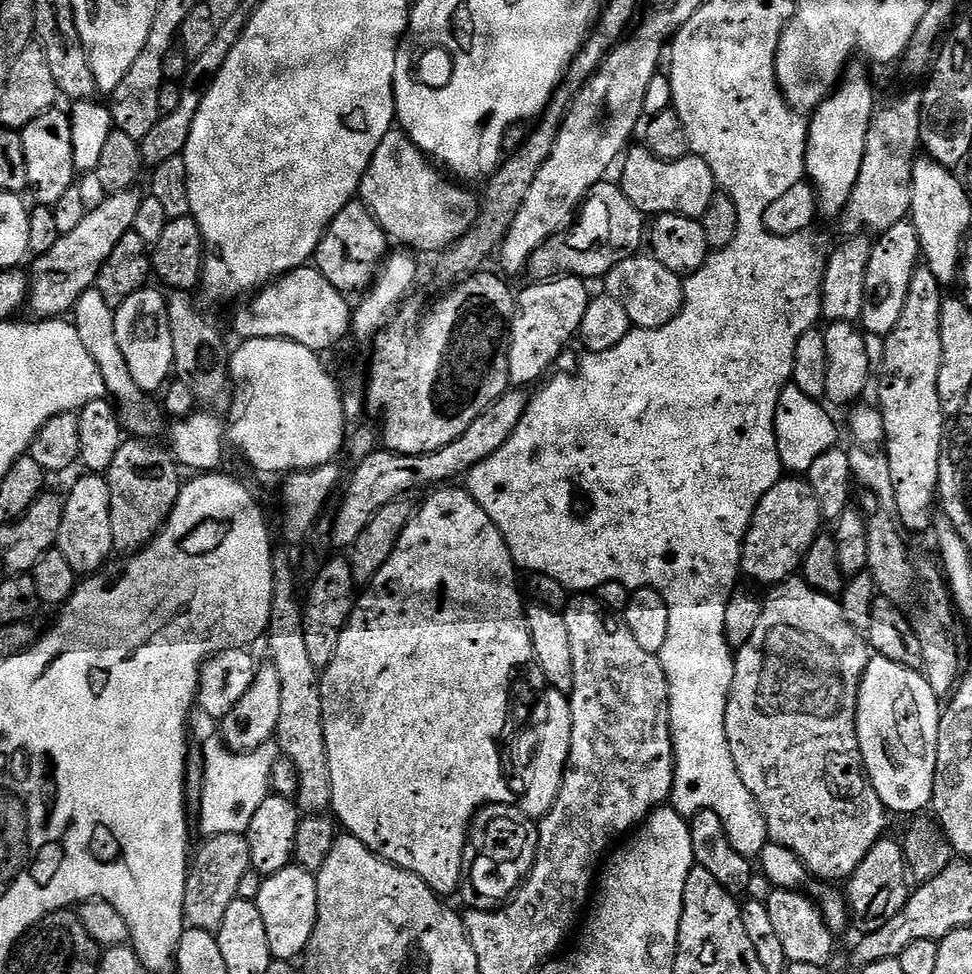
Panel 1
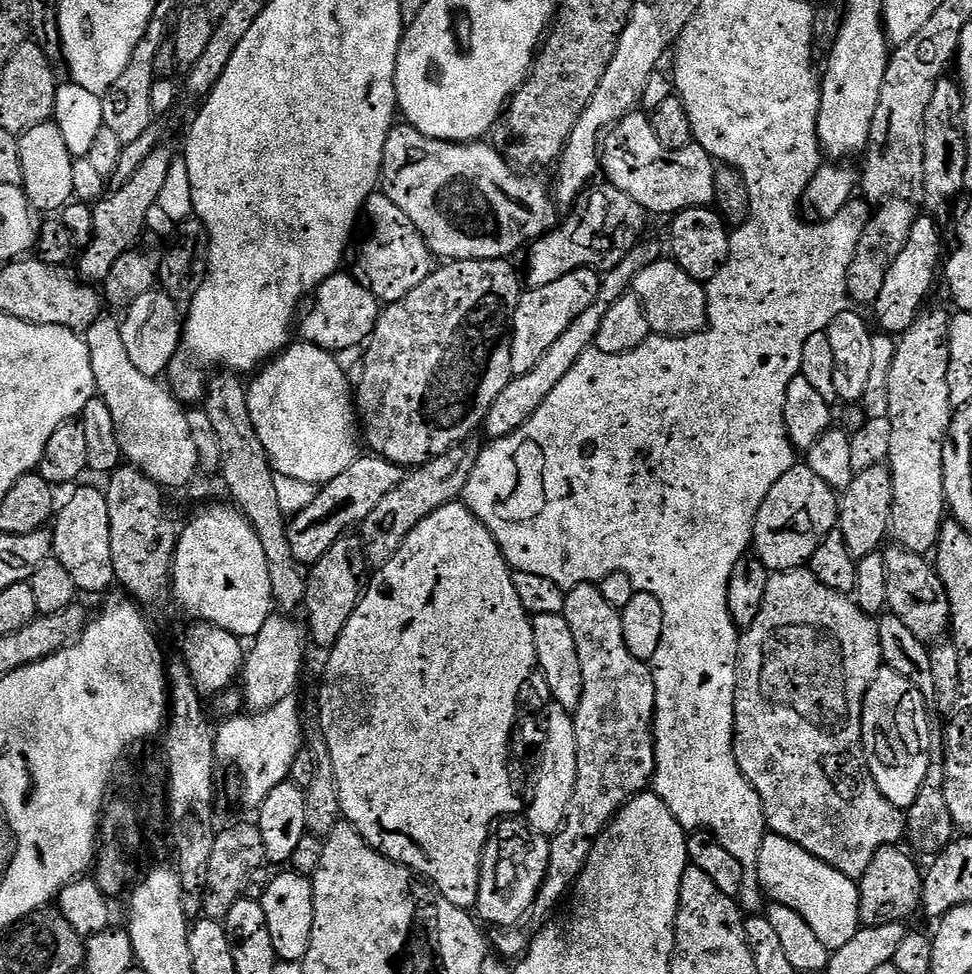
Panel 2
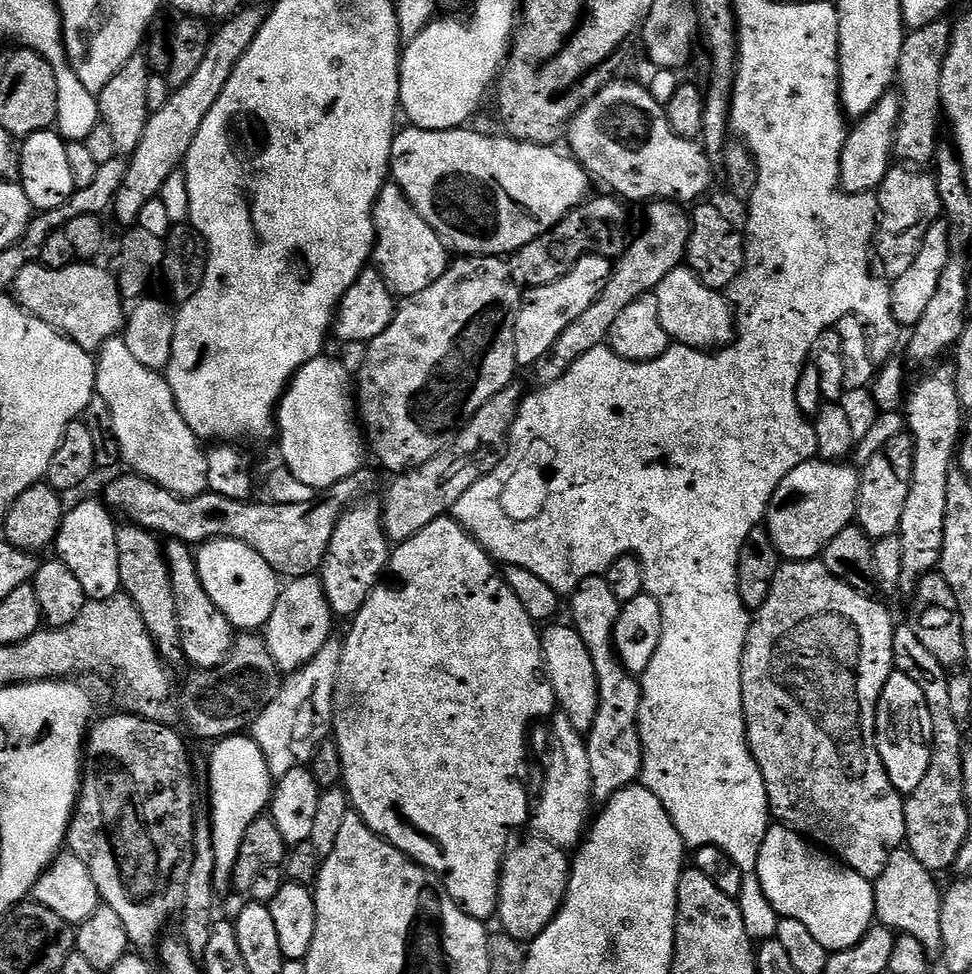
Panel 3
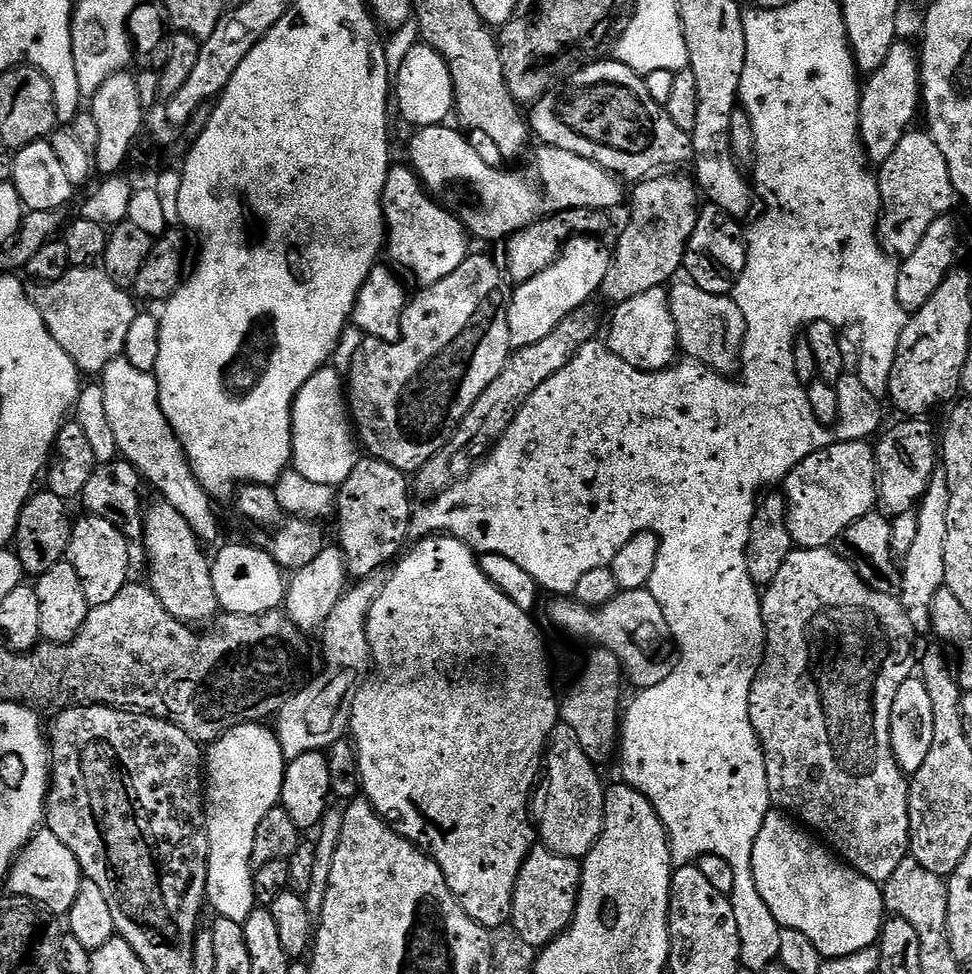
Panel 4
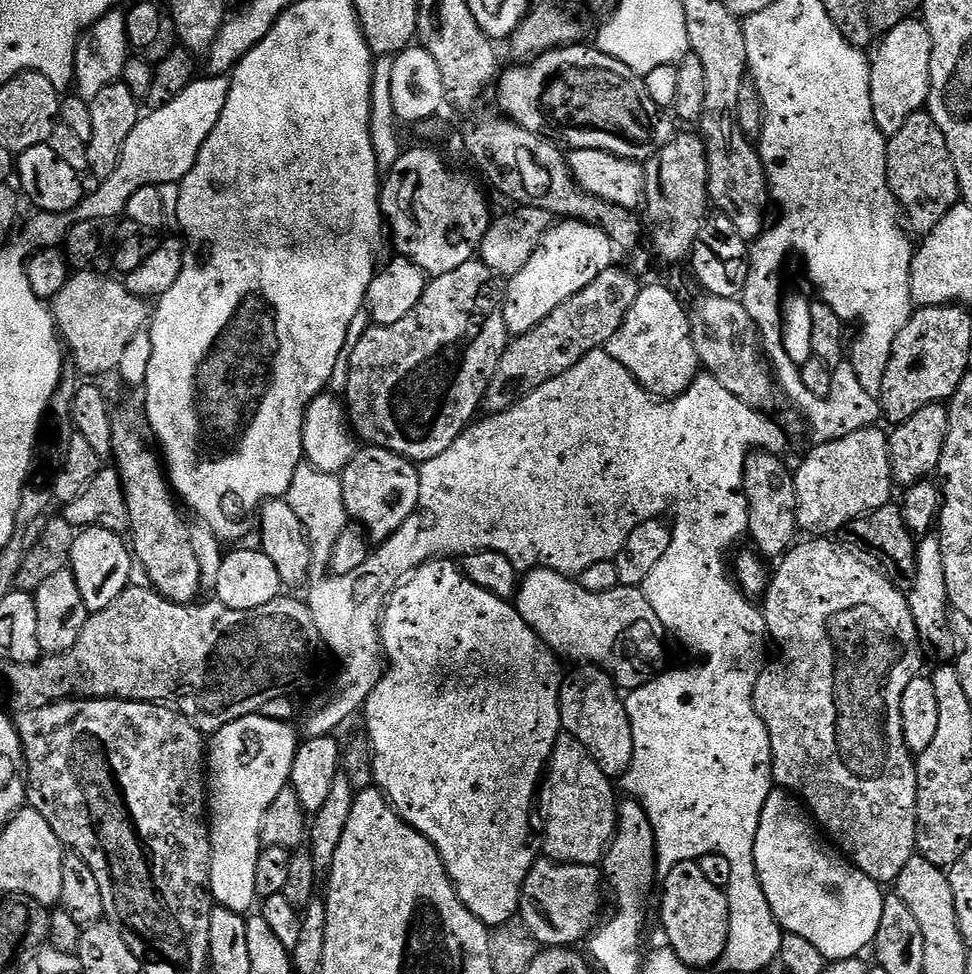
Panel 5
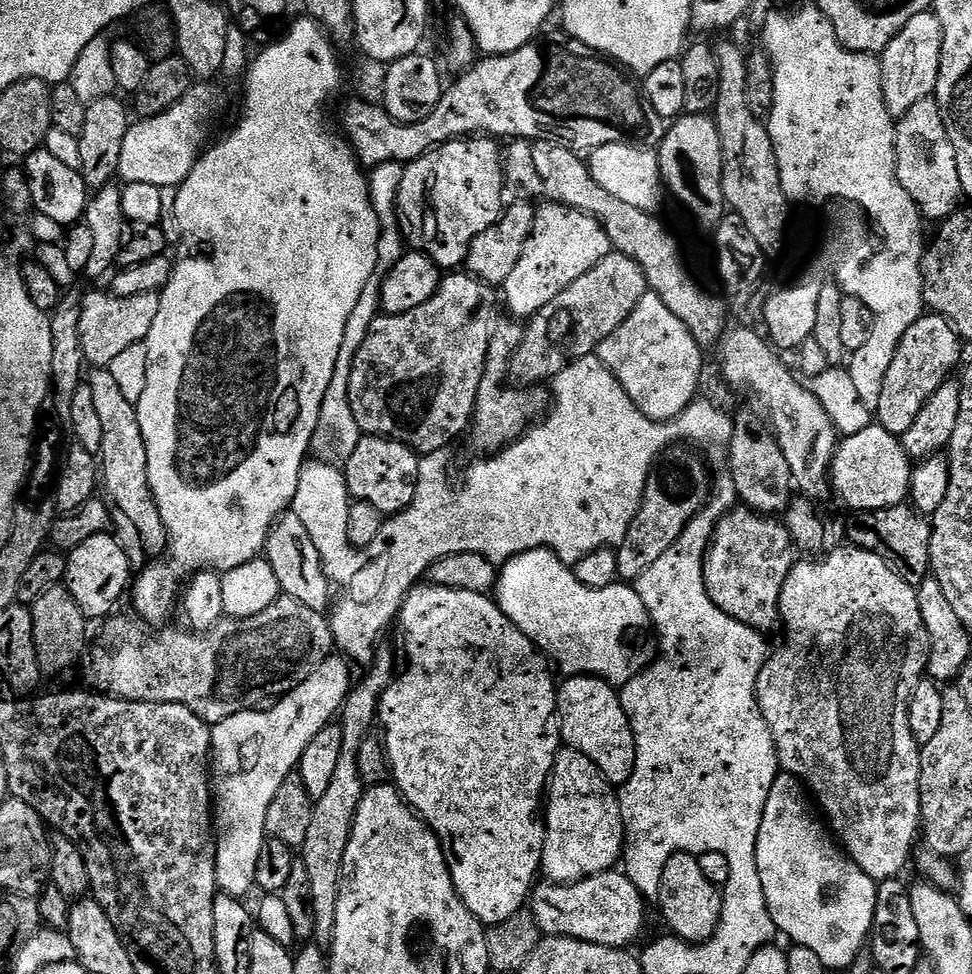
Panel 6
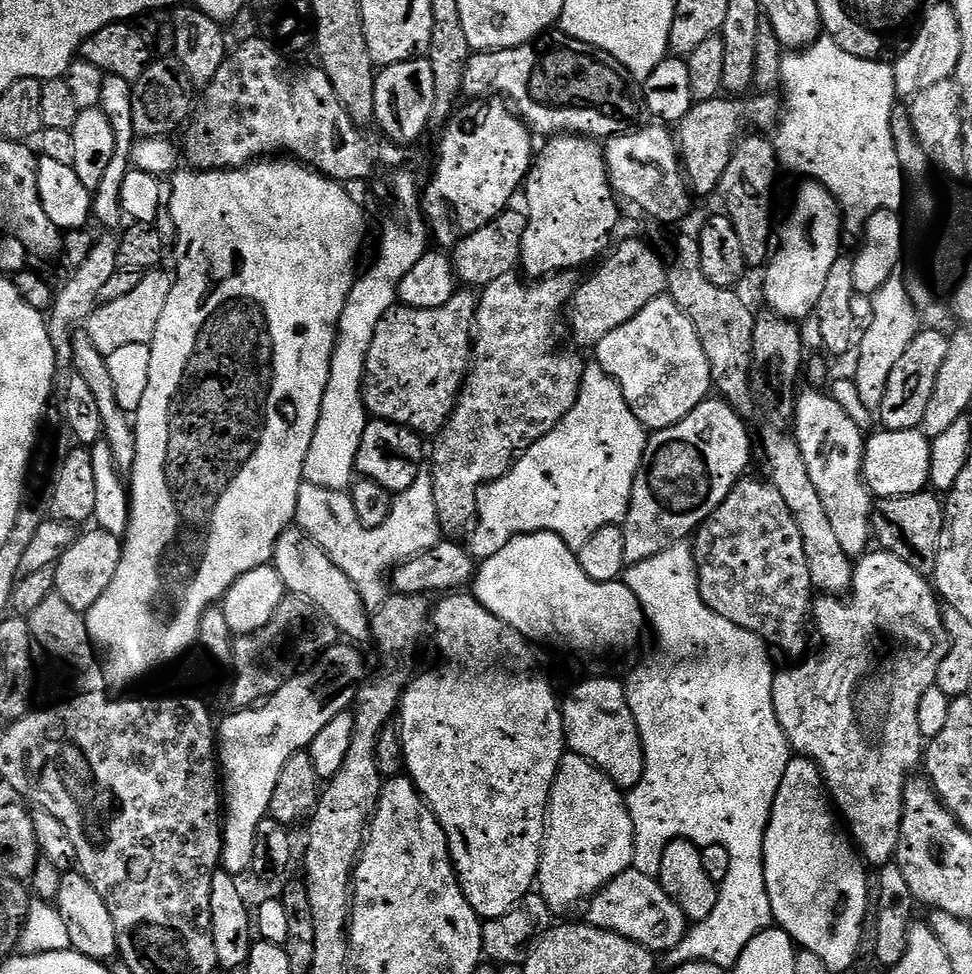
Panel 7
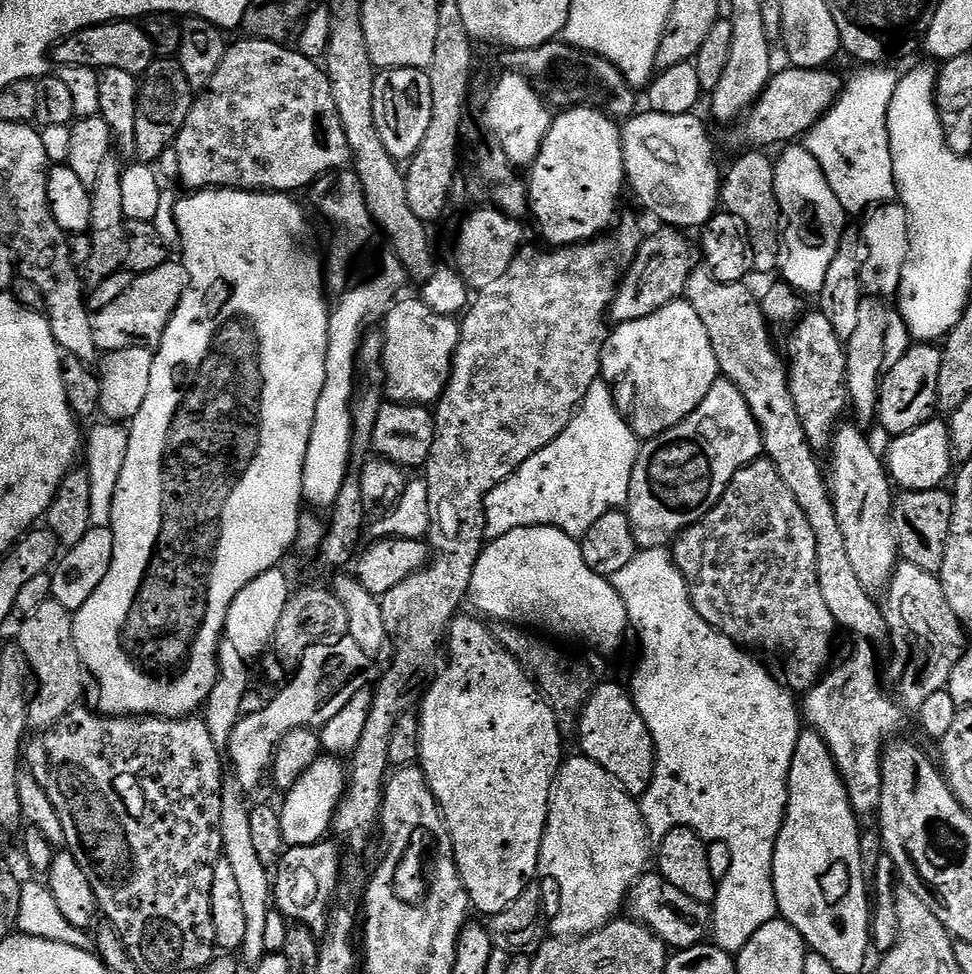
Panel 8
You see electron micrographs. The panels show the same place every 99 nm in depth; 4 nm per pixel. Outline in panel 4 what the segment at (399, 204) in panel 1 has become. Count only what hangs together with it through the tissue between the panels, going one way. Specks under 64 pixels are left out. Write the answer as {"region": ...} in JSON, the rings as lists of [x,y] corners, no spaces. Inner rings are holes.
{"region":[[[448,127],[419,129],[408,148],[408,156],[421,184],[460,219],[469,237],[504,242],[545,214],[565,212],[571,208],[609,210],[618,207],[623,200],[625,203],[626,188],[624,192],[621,177],[578,154],[570,154],[570,150],[537,147],[536,176],[540,180],[531,184],[516,172],[503,172],[487,164],[463,131]]]}

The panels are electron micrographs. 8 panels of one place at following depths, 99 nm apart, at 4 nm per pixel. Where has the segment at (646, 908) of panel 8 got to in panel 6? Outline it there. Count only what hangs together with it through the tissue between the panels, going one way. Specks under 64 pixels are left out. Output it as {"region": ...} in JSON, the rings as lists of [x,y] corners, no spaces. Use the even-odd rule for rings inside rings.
{"region":[[[623,871],[599,872],[572,884],[540,882],[533,887],[530,911],[544,936],[578,938],[598,946],[627,949],[644,932],[646,901]]]}

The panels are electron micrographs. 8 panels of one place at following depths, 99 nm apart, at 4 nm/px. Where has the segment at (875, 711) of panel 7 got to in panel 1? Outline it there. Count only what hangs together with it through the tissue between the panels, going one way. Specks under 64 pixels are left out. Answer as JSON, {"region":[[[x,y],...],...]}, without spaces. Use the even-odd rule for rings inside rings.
{"region":[[[789,578],[771,589],[772,592],[763,601],[762,618],[758,618],[758,627],[750,634],[750,642],[735,653],[734,682],[726,702],[726,742],[734,758],[734,766],[750,794],[756,799],[756,805],[764,816],[768,827],[768,839],[773,844],[786,846],[804,863],[805,869],[820,880],[847,881],[857,866],[866,858],[866,854],[878,841],[885,839],[890,813],[878,798],[874,786],[868,781],[864,762],[860,759],[860,747],[856,737],[856,695],[860,689],[860,679],[870,659],[870,645],[862,632],[846,620],[841,601],[835,596],[827,596],[814,590],[803,578]]]}

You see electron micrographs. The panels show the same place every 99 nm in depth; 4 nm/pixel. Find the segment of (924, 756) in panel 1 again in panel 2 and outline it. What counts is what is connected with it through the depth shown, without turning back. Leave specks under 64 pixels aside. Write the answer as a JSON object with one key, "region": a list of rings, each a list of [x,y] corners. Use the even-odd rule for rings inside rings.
{"region":[[[887,666],[881,667],[874,678],[870,690],[864,699],[862,714],[862,738],[864,753],[868,755],[868,765],[872,771],[876,785],[892,805],[907,810],[914,798],[918,798],[918,790],[922,790],[922,782],[926,782],[926,774],[930,770],[934,753],[932,753],[932,720],[928,717],[929,701],[902,674]]]}

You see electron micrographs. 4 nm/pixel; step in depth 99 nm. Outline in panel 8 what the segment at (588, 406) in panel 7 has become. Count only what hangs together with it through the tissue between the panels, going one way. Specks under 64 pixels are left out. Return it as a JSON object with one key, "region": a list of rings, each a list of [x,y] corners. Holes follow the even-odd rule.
{"region":[[[596,380],[566,430],[530,457],[510,479],[490,490],[484,499],[487,535],[495,538],[519,527],[554,527],[583,538],[602,514],[627,505],[630,474],[634,474],[640,445],[618,410],[612,385]]]}

